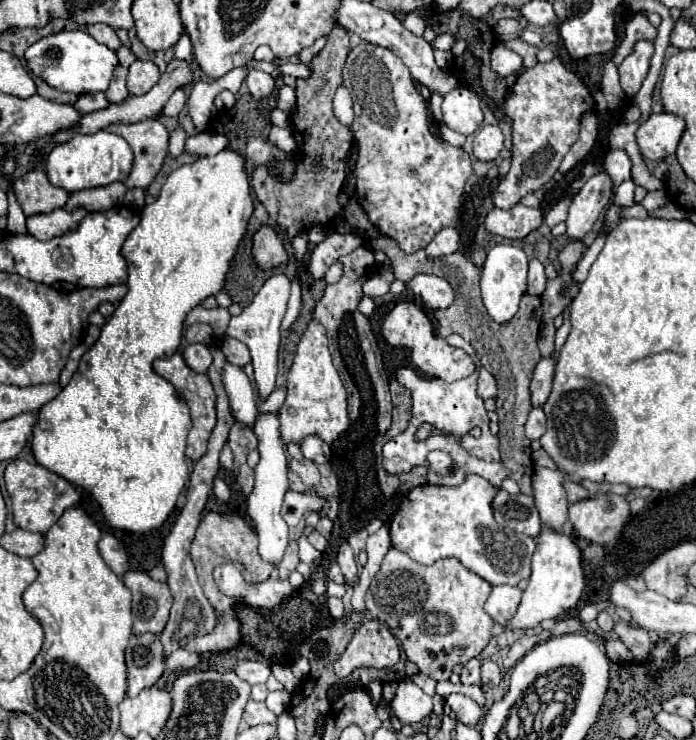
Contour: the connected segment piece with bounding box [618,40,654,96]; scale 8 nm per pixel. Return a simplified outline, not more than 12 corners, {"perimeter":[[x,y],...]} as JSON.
{"perimeter":[[642,40],[618,68],[620,84],[634,96],[648,74],[654,44]]}

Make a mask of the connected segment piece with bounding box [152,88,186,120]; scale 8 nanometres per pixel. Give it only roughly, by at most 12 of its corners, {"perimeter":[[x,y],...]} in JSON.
{"perimeter":[[178,88],[158,114],[160,116],[176,118],[186,104],[182,88]]}

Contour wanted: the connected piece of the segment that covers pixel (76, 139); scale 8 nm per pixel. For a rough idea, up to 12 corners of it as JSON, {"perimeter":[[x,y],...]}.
{"perimeter":[[76,132],[44,170],[68,192],[124,182],[134,152],[118,134]]}

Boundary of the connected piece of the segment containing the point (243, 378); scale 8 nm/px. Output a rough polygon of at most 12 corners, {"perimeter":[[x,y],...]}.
{"perimeter":[[226,362],[224,386],[236,420],[254,426],[256,396],[244,370]]}

